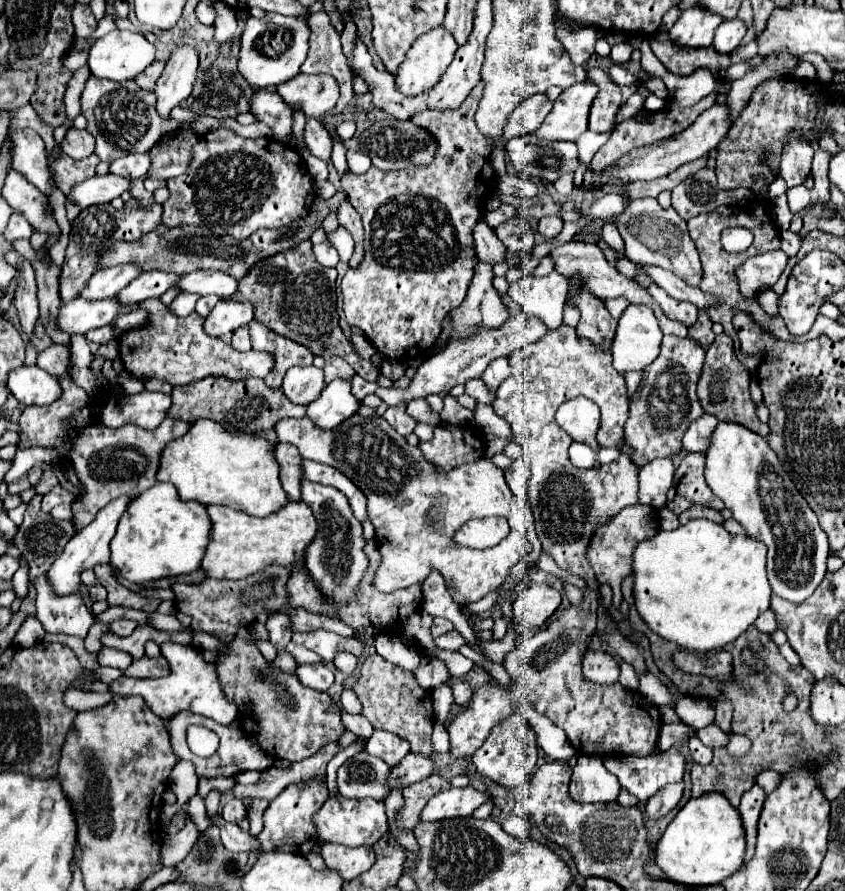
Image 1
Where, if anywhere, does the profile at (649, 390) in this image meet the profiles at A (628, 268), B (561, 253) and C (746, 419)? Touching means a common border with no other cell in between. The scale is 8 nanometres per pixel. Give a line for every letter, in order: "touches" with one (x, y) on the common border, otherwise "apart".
A: apart
B: touches (674, 336)
C: touches (697, 384)

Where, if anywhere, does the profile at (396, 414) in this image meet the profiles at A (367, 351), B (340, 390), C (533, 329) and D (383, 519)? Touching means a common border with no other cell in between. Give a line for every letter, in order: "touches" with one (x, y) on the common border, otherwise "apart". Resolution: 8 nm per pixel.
A: apart
B: apart
C: touches (397, 404)
D: touches (393, 427)

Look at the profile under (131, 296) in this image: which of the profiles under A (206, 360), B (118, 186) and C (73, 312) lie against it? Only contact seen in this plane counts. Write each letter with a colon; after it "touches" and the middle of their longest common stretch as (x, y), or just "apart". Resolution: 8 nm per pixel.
A: touches (148, 299)
B: apart
C: touches (117, 303)

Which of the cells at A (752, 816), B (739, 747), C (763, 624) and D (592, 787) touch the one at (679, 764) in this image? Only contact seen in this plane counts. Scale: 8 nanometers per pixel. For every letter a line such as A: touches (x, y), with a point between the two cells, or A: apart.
A: apart
B: apart
C: apart
D: touches (611, 772)

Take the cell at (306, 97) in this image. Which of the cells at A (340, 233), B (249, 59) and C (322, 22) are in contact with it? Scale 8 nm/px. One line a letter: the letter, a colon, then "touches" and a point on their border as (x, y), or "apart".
A: apart
B: touches (287, 79)
C: touches (334, 82)

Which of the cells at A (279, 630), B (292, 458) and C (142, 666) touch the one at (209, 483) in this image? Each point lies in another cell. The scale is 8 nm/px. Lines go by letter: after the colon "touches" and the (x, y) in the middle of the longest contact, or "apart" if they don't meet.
A: apart
B: touches (278, 474)
C: apart

